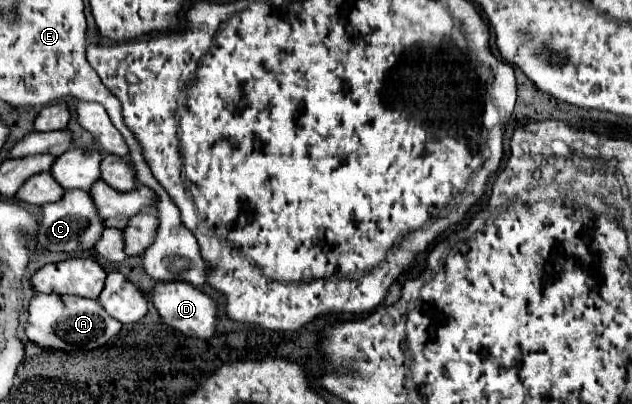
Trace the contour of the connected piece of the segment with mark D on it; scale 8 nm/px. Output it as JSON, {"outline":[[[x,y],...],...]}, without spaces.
{"outline":[[[160,282],[150,292],[150,302],[158,310],[160,318],[172,326],[174,330],[182,332],[184,336],[196,336],[196,338],[212,338],[216,330],[216,302],[186,282]]]}

